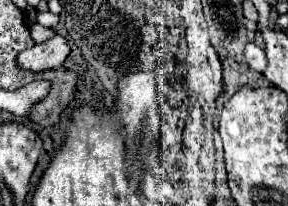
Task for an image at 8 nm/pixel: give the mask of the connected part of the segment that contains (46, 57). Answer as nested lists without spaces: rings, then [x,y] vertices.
[[[55,34],[53,38],[49,38],[47,42],[35,44],[31,48],[27,48],[25,52],[19,54],[19,66],[33,70],[33,72],[41,72],[41,70],[55,70],[61,68],[65,58],[69,56],[69,44],[61,34]]]

